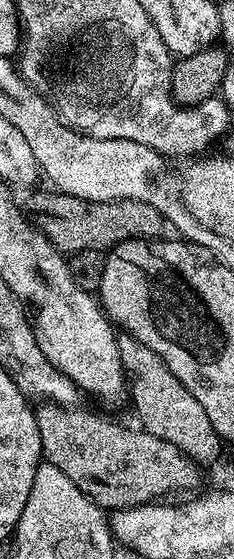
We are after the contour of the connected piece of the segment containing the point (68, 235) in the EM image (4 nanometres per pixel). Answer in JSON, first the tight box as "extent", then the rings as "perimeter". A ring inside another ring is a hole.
{"extent":[22,191,158,255],"perimeter":[[[59,191],[36,192],[29,192],[29,197],[22,201],[24,215],[37,229],[41,229],[55,249],[65,255],[84,253],[87,249],[108,251],[126,240],[151,238],[152,228],[155,227],[156,221],[158,222],[155,207],[147,205],[144,201],[90,203]]]}

